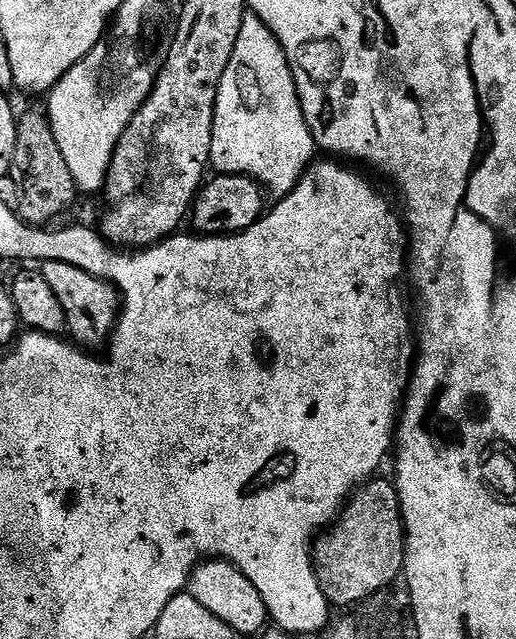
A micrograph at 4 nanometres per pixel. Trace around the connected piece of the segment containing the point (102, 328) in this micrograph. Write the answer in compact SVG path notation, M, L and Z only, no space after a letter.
M43 262L40 269L44 280L48 280L52 292L56 292L61 306L64 307L69 337L82 348L105 347L114 335L122 313L123 299L120 297L118 287L71 264Z

